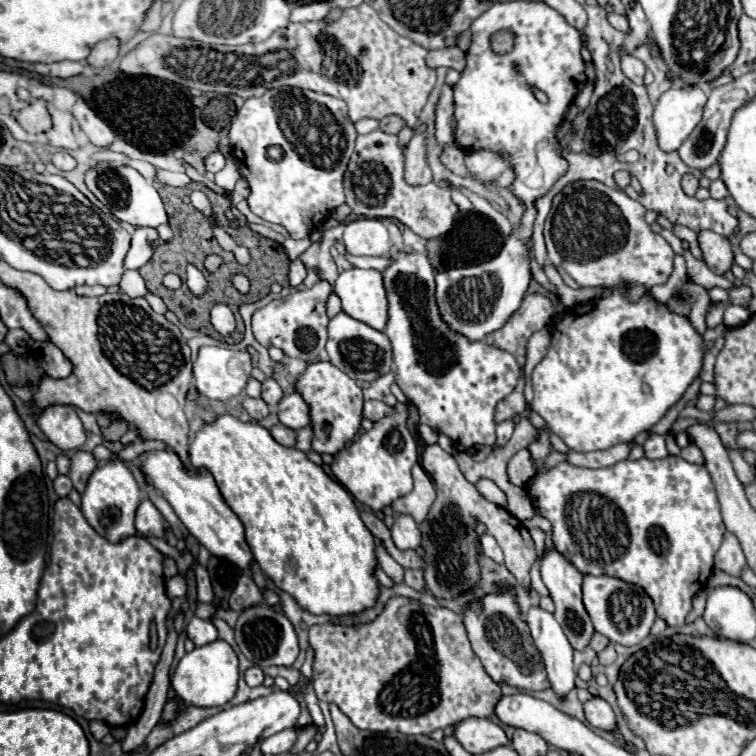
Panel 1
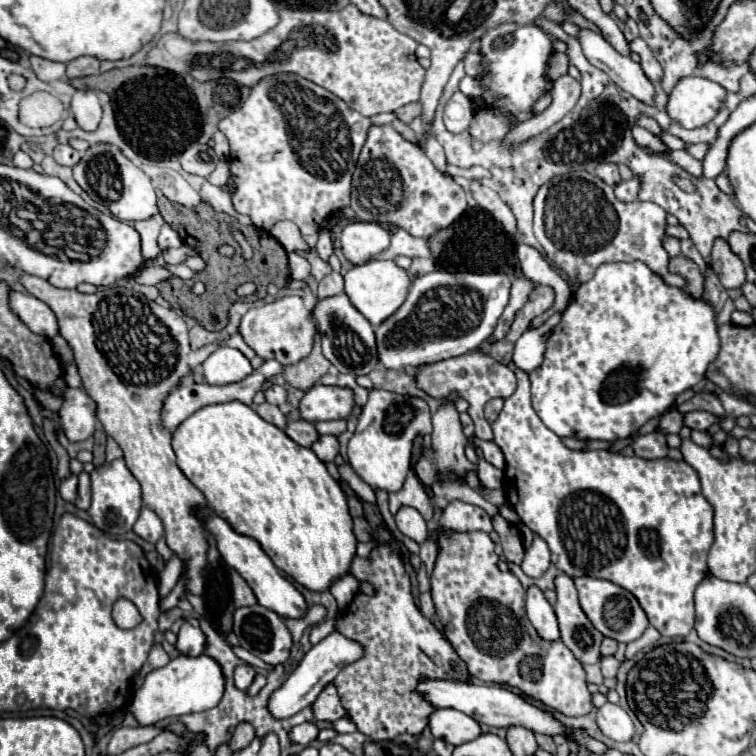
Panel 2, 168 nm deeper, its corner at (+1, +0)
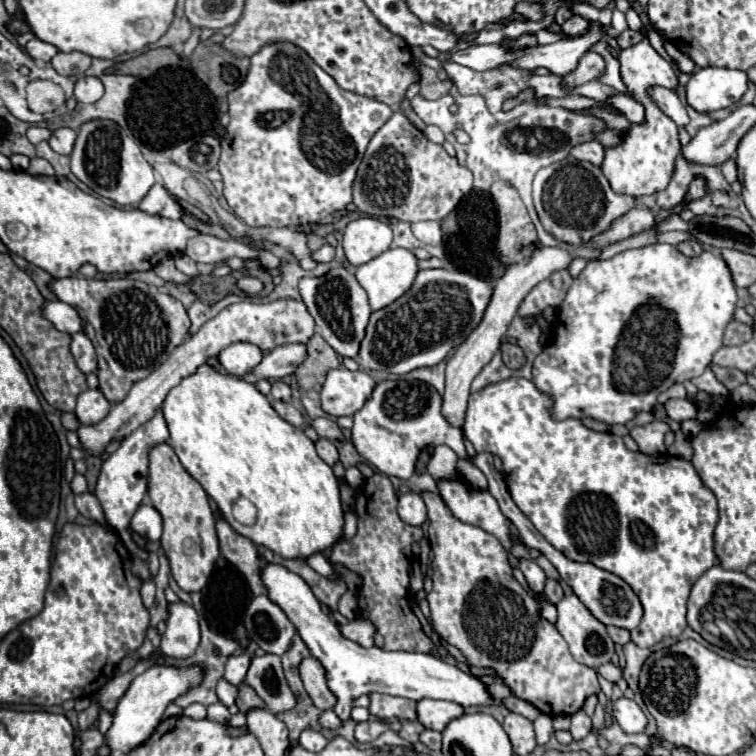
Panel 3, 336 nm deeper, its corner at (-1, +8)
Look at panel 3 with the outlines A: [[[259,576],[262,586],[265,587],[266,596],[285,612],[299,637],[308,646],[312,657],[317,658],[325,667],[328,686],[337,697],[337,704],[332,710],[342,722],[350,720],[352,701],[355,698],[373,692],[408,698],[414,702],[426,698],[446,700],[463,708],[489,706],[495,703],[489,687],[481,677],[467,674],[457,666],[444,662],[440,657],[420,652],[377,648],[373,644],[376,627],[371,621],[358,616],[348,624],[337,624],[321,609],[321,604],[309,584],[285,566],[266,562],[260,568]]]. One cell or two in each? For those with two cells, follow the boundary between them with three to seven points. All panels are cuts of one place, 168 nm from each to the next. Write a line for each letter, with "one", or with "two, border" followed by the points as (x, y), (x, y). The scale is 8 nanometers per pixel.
A: two, border (338, 624), (338, 631), (349, 640), (355, 641), (364, 647), (374, 645)

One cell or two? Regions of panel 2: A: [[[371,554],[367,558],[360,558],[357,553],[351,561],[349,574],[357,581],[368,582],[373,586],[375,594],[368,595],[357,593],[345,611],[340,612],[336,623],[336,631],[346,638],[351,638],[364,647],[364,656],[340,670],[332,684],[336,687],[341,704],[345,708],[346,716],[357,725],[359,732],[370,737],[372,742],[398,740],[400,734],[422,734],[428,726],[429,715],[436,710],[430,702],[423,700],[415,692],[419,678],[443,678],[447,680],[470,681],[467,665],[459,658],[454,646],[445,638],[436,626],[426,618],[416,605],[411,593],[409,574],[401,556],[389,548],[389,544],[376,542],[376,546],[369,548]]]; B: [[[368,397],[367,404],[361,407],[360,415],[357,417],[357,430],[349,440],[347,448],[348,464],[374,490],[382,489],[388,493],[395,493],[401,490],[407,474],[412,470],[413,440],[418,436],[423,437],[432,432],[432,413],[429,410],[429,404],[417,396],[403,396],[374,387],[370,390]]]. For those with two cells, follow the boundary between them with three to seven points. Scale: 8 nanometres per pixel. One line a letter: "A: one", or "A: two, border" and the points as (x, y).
A: one
B: one

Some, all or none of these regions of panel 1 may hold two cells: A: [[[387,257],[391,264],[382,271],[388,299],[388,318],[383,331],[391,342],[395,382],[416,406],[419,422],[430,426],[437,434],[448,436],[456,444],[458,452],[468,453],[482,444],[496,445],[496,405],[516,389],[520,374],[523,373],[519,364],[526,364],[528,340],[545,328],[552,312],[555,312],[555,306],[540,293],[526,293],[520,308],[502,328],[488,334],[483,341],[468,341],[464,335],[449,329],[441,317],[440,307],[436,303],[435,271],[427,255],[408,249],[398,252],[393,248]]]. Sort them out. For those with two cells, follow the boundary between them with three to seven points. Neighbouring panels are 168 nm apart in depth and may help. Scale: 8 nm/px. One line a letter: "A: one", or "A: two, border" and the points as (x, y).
A: two, border (484, 339), (491, 345), (505, 349), (518, 364)

